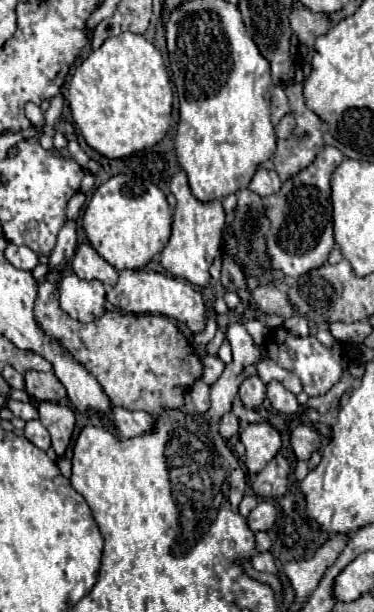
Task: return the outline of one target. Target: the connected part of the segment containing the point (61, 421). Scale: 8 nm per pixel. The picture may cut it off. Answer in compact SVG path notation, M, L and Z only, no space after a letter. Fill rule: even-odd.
M39 402L37 410L39 410L41 424L51 434L53 450L59 456L63 456L67 446L69 446L73 428L75 428L75 414L73 414L73 410L67 408L67 406L59 406L55 402Z

